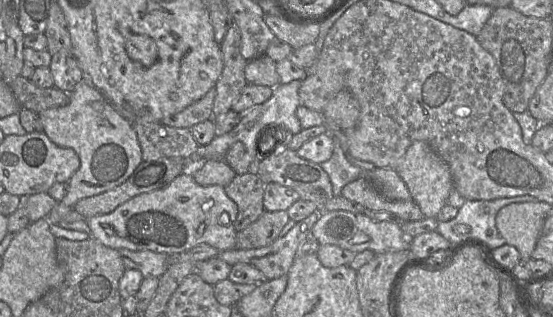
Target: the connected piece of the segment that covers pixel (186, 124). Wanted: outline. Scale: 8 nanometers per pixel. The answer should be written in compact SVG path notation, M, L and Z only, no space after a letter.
M212 88L198 101L178 113L164 116L160 122L176 128L190 129L200 122L212 119L215 95L216 91Z

